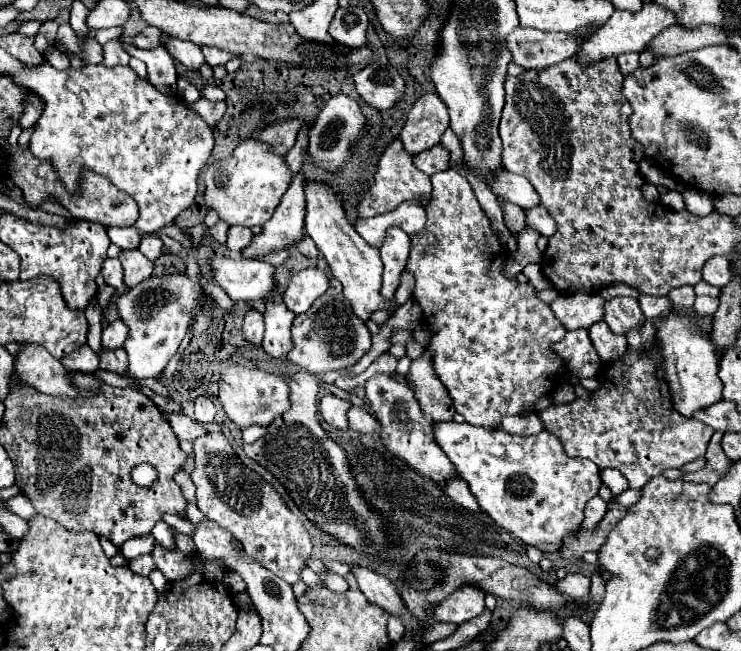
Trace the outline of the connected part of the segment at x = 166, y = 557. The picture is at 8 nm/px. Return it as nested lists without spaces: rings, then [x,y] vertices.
[[[156,544],[154,552],[152,552],[152,558],[156,560],[158,564],[158,570],[166,576],[166,580],[174,582],[174,580],[182,580],[186,574],[192,574],[192,560],[190,556],[174,550],[174,552],[168,552],[164,550],[160,544]]]

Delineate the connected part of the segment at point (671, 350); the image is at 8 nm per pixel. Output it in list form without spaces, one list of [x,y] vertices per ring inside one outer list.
[[[674,312],[660,318],[656,322],[656,330],[658,330],[656,336],[660,338],[660,344],[662,344],[666,378],[670,384],[674,408],[682,416],[692,418],[694,412],[720,402],[722,400],[722,380],[718,378],[718,356],[714,352],[714,344],[710,336],[696,334],[690,322],[686,318],[682,320],[682,316],[676,316]]]

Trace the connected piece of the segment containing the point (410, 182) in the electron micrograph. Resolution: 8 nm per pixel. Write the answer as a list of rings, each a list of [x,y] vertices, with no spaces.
[[[394,138],[382,152],[380,160],[378,160],[378,170],[372,178],[372,184],[368,186],[368,190],[362,194],[362,198],[356,204],[356,212],[358,218],[372,218],[378,214],[386,214],[392,212],[398,204],[412,200],[418,202],[422,208],[426,208],[432,200],[432,184],[430,184],[430,176],[420,172],[414,164],[412,164],[412,154],[406,152],[404,144],[400,144],[398,138]]]

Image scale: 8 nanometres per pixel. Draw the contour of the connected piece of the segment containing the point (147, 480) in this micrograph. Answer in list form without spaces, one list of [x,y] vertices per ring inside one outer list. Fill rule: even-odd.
[[[140,464],[132,470],[132,480],[140,486],[150,486],[156,480],[156,470],[150,464]]]

